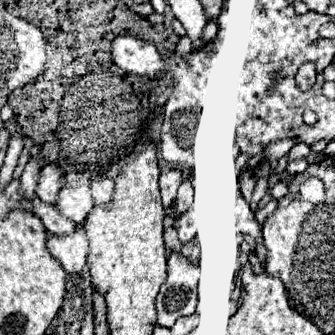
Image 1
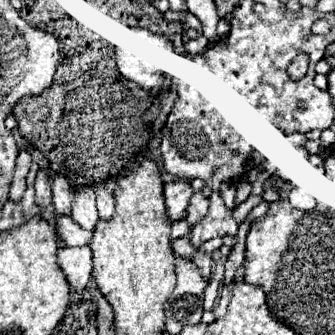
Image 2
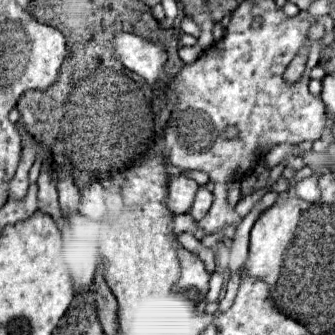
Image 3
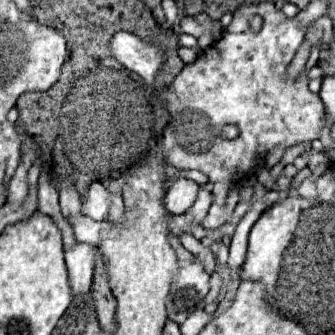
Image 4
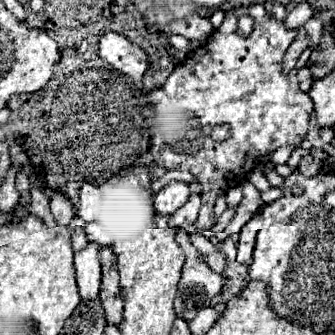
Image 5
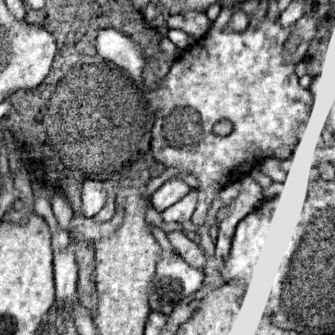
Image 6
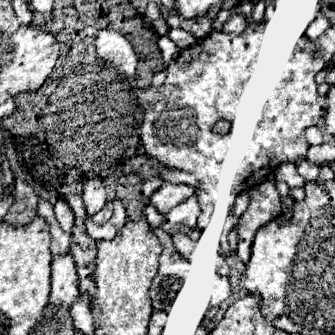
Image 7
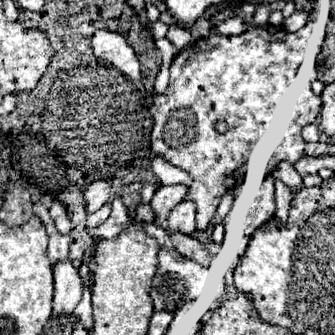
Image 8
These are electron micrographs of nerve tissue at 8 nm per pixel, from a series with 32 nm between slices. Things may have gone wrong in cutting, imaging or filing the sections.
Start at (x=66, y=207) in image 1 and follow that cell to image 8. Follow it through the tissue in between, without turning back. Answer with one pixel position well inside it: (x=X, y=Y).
(x=96, y=195)

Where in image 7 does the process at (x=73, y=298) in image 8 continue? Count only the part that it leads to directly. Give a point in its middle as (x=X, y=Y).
(x=65, y=278)

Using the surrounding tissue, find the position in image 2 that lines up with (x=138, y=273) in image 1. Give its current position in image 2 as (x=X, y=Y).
(x=146, y=281)

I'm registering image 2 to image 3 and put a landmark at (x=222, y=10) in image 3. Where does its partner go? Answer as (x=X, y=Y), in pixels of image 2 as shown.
(x=225, y=6)

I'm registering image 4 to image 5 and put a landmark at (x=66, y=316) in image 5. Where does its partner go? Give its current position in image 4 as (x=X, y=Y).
(x=57, y=317)

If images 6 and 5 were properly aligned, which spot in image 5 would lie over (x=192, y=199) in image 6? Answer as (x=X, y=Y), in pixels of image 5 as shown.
(x=194, y=204)

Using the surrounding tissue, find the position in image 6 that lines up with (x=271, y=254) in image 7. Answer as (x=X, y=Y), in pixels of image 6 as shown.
(x=250, y=246)

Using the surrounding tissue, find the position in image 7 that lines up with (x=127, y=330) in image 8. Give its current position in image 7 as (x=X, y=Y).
(x=128, y=330)

